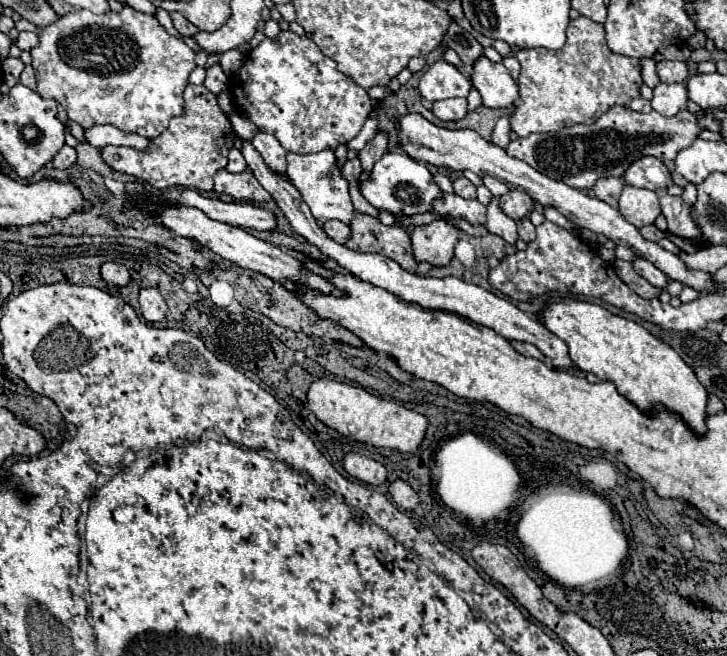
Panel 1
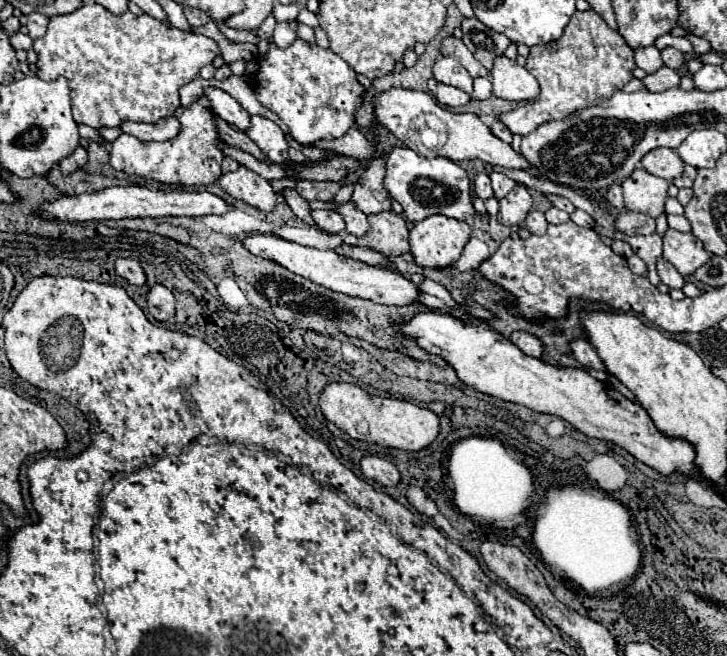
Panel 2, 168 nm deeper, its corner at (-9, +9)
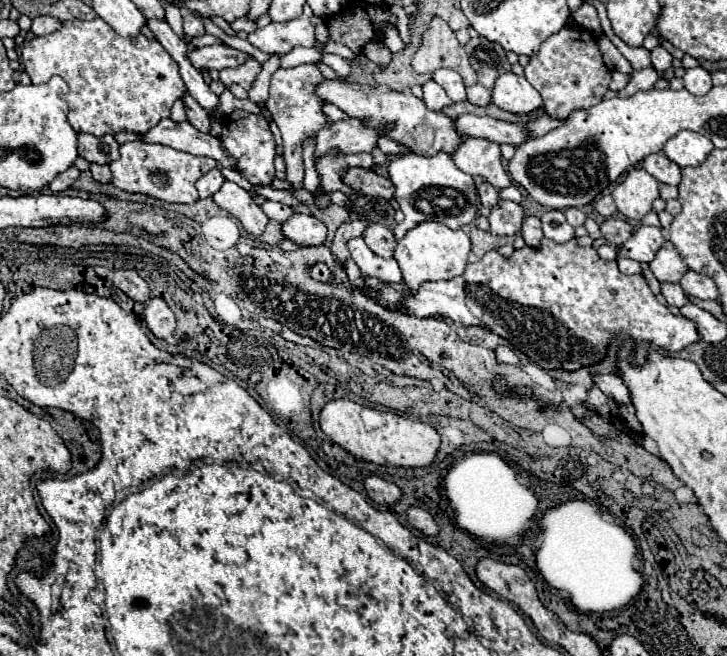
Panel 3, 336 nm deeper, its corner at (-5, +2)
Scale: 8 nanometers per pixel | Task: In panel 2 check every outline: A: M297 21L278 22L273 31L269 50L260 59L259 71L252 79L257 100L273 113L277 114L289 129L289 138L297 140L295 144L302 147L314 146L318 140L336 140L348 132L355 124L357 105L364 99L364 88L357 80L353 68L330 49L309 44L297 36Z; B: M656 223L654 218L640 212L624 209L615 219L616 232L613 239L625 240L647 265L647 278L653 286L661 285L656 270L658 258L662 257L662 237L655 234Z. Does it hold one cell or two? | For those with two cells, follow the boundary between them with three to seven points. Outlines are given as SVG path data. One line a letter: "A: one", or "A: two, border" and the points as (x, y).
A: two, border (298, 37), (284, 48), (278, 47), (271, 42)
B: two, border (616, 231), (621, 231), (627, 235), (654, 233)

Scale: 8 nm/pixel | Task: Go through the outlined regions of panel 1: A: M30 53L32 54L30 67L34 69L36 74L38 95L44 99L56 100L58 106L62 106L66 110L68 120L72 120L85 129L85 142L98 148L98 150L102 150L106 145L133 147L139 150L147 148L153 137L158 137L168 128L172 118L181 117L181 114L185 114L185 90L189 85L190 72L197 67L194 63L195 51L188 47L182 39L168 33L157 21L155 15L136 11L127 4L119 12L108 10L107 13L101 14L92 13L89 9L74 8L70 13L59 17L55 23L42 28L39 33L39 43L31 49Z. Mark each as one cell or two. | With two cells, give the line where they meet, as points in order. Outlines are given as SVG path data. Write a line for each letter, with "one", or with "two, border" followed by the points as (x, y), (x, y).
A: two, border (85, 129), (99, 123), (113, 124), (125, 132), (134, 132), (145, 136), (149, 140)

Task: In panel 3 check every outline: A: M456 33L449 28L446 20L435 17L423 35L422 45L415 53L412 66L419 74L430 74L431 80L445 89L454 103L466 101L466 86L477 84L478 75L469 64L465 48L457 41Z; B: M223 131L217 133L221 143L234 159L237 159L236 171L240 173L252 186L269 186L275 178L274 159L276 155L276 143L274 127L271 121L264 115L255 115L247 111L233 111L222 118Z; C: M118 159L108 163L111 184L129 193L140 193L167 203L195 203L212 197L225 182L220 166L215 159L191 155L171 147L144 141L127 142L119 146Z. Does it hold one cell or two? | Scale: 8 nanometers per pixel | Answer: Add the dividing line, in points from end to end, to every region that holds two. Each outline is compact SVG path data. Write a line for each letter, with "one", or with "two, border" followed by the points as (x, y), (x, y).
A: two, border (431, 75), (438, 68), (452, 68), (461, 77), (462, 83), (465, 86)
B: one
C: two, border (217, 166), (206, 172), (195, 183), (200, 198)

